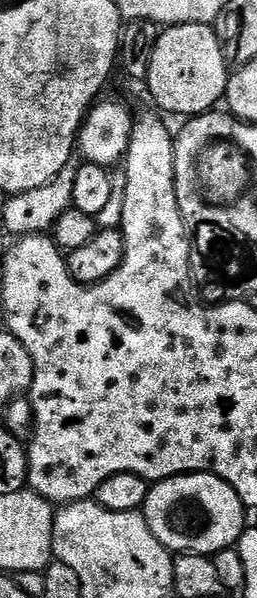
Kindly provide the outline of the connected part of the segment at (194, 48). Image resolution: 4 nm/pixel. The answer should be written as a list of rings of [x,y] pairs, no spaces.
[[[173,25],[160,32],[157,47],[153,47],[153,59],[149,63],[145,88],[151,92],[152,99],[164,109],[164,114],[176,113],[182,119],[190,119],[200,113],[212,112],[224,100],[228,76],[229,66],[211,25]]]

